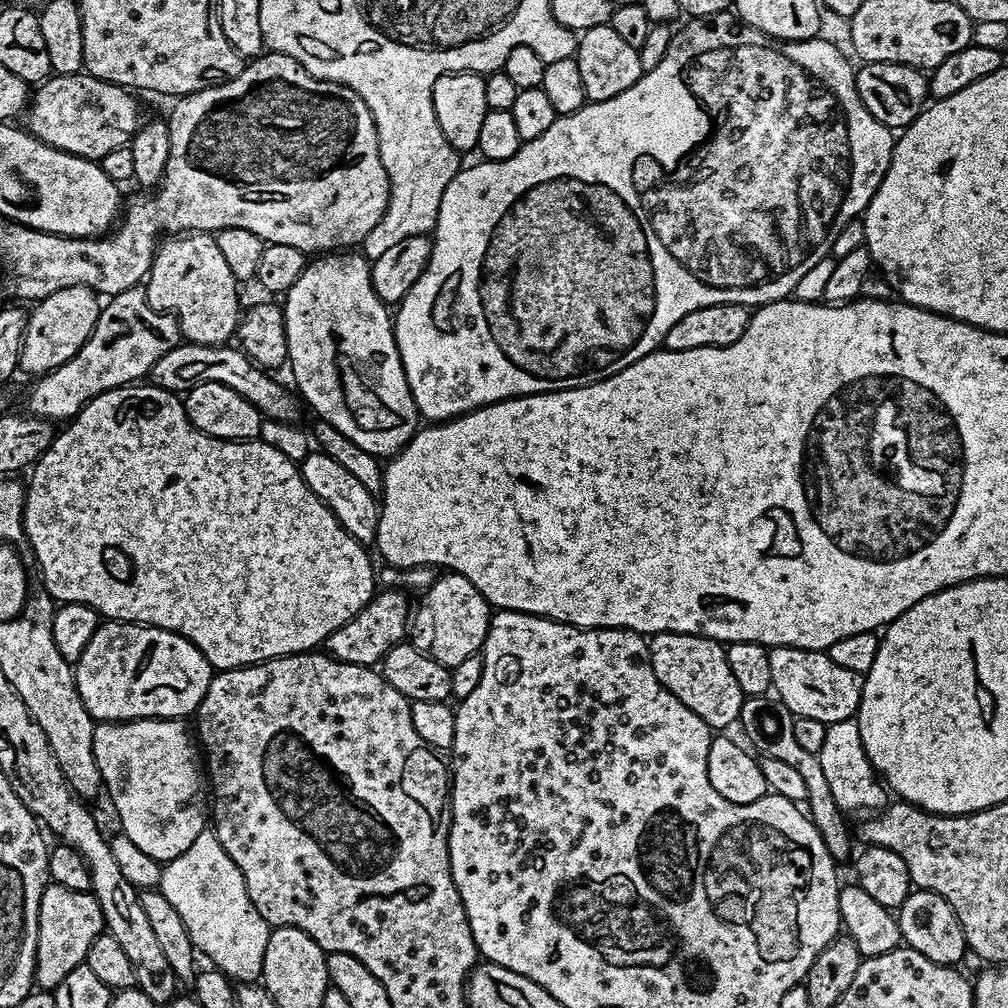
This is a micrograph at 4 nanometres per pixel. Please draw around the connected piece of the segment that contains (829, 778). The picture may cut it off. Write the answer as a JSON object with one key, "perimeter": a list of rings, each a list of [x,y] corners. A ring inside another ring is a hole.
{"perimeter":[[[856,719],[843,720],[828,725],[826,742],[822,742],[822,750],[818,754],[822,774],[826,774],[826,786],[830,786],[830,794],[834,802],[845,814],[869,810],[883,810],[890,803],[890,792],[882,783],[876,767],[868,763],[868,755],[862,746],[862,730]],[[845,748],[848,752],[843,752]],[[860,767],[864,769],[860,769]],[[867,808],[872,808],[868,809]]]}

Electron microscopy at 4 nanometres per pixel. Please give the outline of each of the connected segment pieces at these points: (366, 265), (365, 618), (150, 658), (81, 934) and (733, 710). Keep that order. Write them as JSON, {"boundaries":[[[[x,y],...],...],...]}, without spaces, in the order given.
{"boundaries":[[[[336,252],[317,257],[314,262],[309,261],[299,275],[294,286],[288,288],[282,304],[285,320],[285,334],[287,336],[288,366],[298,388],[297,393],[312,406],[316,416],[330,422],[339,433],[345,434],[352,442],[357,443],[362,450],[366,450],[377,458],[391,458],[412,440],[413,434],[419,429],[420,415],[413,395],[410,394],[409,383],[406,382],[405,368],[402,366],[401,355],[398,354],[394,320],[389,307],[374,293],[371,263],[367,257],[358,252]]],[[[377,591],[364,609],[350,622],[346,622],[326,641],[329,656],[342,662],[350,662],[358,666],[376,666],[383,661],[385,654],[405,639],[410,628],[410,604],[400,592]]],[[[108,620],[94,630],[86,650],[74,662],[76,689],[86,710],[96,722],[123,722],[153,718],[188,718],[206,698],[214,669],[207,658],[184,636],[147,624],[129,624]]],[[[49,883],[40,899],[38,910],[38,946],[36,947],[36,979],[35,983],[44,990],[55,990],[59,983],[79,964],[88,959],[90,946],[105,931],[104,915],[100,903],[91,892],[75,892],[63,888],[61,884]]],[[[657,632],[648,645],[648,661],[654,674],[674,698],[678,698],[698,718],[702,718],[713,730],[728,730],[740,719],[745,694],[739,688],[727,661],[725,645],[708,636],[695,636],[681,632]]]]}

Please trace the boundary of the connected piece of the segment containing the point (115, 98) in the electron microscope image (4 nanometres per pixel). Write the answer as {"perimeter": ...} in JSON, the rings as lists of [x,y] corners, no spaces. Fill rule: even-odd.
{"perimeter":[[[77,74],[74,76],[53,75],[35,89],[26,112],[27,131],[46,144],[52,144],[52,136],[68,136],[67,152],[84,159],[100,161],[110,150],[125,147],[142,124],[136,100],[131,91],[99,80],[97,76]],[[38,116],[38,130],[34,122]]]}

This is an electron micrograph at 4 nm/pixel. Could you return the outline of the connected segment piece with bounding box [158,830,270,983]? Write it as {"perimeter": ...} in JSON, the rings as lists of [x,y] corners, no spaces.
{"perimeter":[[[206,830],[194,838],[190,850],[178,854],[178,858],[167,861],[162,872],[163,879],[158,891],[170,901],[170,906],[178,910],[182,922],[186,922],[186,930],[190,934],[190,942],[197,951],[202,951],[210,958],[215,967],[229,979],[239,983],[255,983],[263,977],[266,944],[269,941],[270,925],[258,914],[254,902],[250,902],[250,894],[246,890],[246,882],[238,870],[238,866],[222,850],[215,831]]]}

